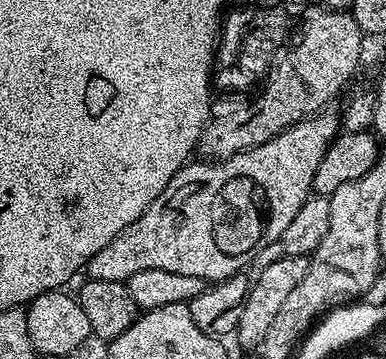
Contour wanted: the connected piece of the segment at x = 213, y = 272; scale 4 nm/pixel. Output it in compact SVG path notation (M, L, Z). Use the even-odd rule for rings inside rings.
M318 112L294 126L288 126L271 140L249 150L241 150L235 156L220 160L190 160L170 180L169 186L155 196L137 222L131 223L107 248L91 256L87 267L90 279L126 283L135 272L147 269L163 269L166 272L182 273L183 276L202 278L204 283L216 284L234 274L244 271L252 263L257 251L280 239L283 228L291 224L295 212L311 196L315 171L319 160L339 133L339 118L336 113Z

